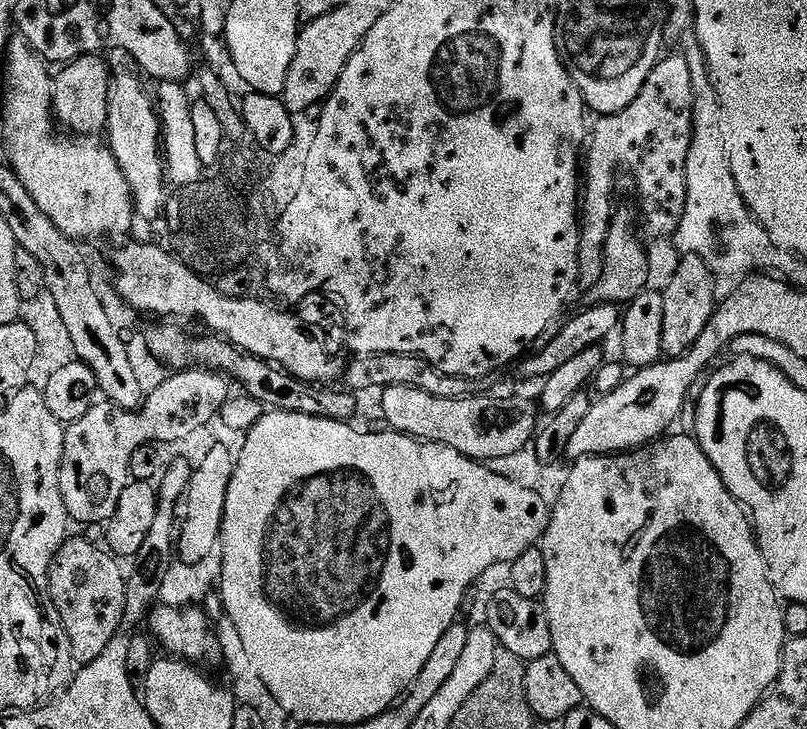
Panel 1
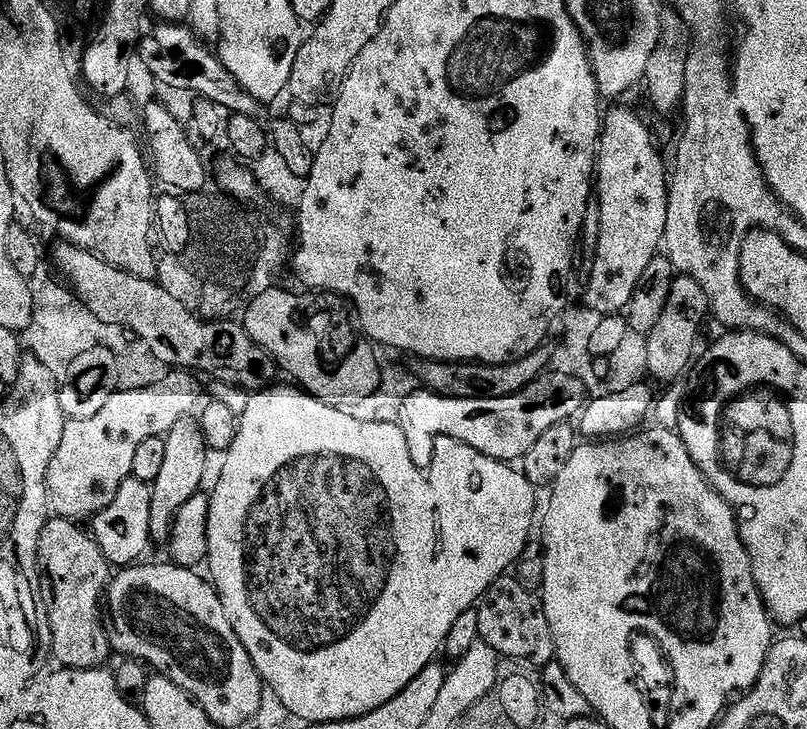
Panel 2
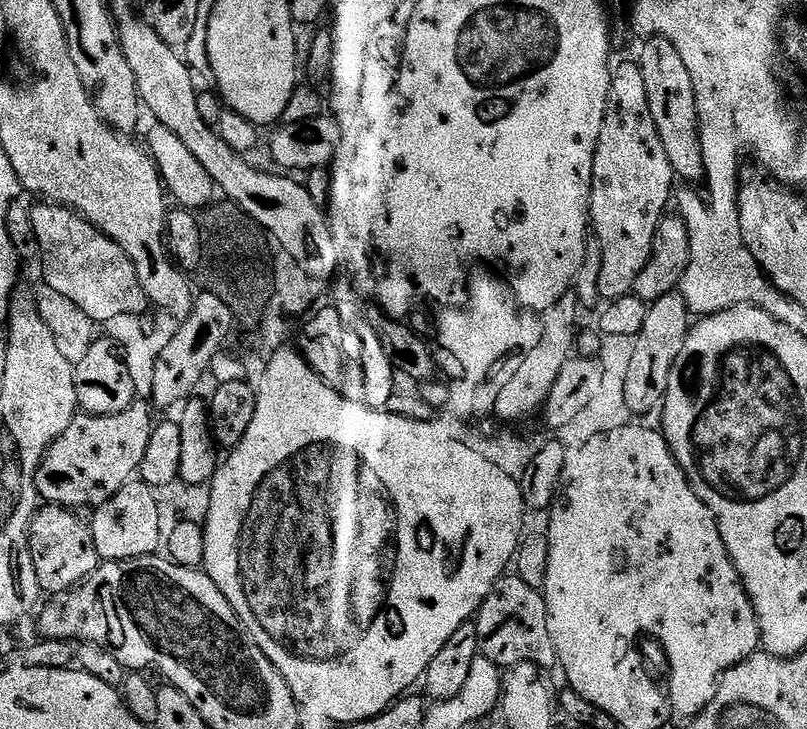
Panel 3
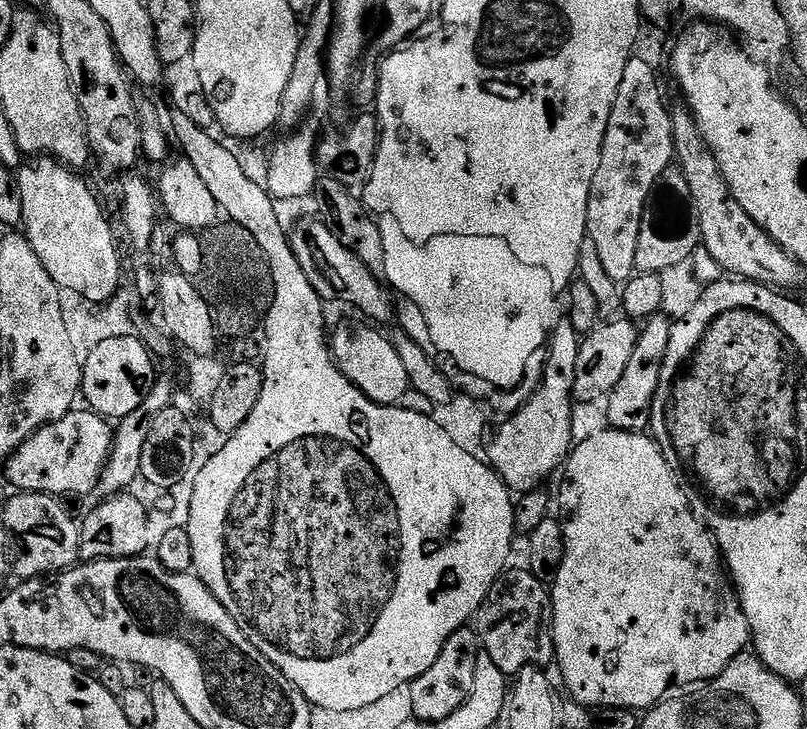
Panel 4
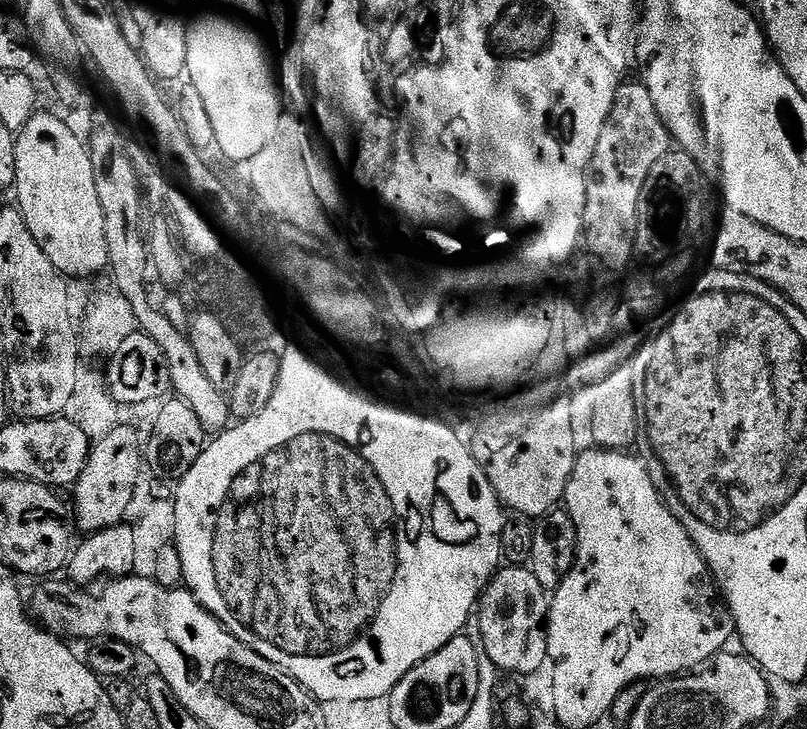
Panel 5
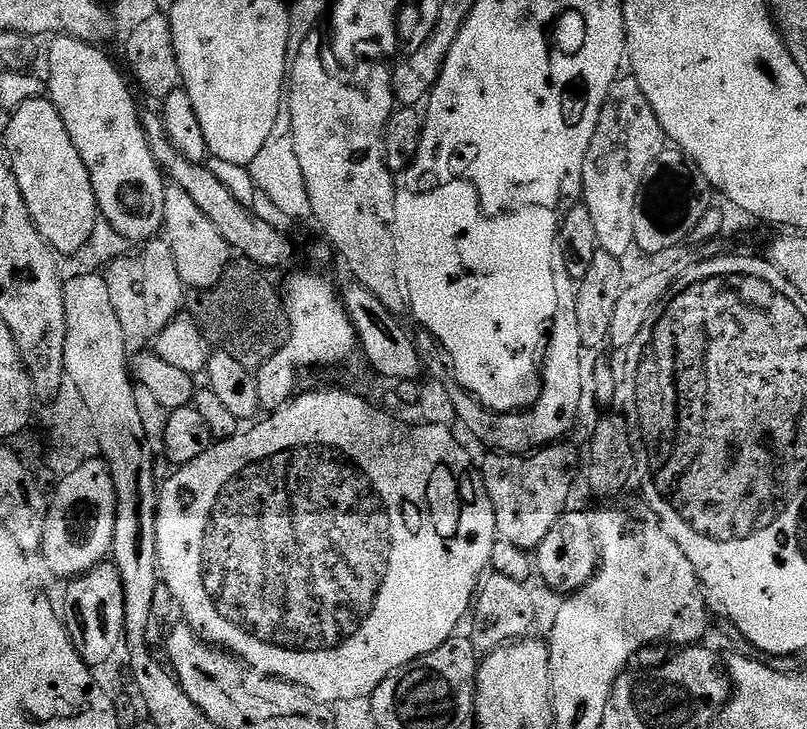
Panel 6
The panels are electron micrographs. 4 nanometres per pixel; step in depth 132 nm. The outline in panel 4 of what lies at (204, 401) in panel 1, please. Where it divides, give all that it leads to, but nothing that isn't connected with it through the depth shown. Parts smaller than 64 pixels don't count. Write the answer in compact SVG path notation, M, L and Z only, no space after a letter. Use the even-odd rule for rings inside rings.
M73 410L60 420L55 420L45 428L40 428L18 450L9 456L3 465L8 480L13 484L16 492L40 492L43 496L64 498L68 496L84 496L87 492L96 492L100 482L100 472L104 468L104 461L108 459L108 452L112 448L114 428L107 419L96 415L91 410Z

